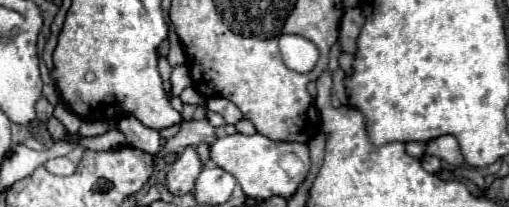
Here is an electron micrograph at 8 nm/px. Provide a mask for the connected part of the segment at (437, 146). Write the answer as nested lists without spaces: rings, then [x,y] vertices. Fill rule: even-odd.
[[[440,136],[428,142],[426,154],[438,156],[440,160],[446,160],[448,164],[462,164],[464,162],[464,154],[460,150],[460,144],[454,136]]]

